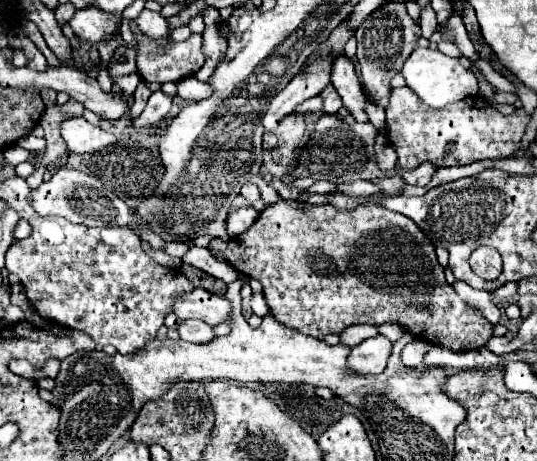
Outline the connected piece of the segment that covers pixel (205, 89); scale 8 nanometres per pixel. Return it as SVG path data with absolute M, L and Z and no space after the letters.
M188 76L178 82L178 96L188 102L202 100L202 98L206 98L206 94L210 94L208 82L200 82L196 76Z

